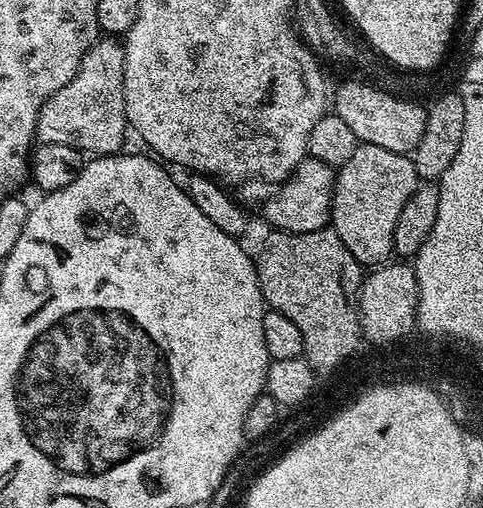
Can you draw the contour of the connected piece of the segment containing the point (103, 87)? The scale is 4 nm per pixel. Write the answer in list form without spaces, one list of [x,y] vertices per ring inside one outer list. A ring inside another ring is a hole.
[[[100,37],[85,52],[73,80],[65,84],[41,108],[35,125],[35,136],[40,143],[69,144],[73,148],[82,150],[87,156],[102,156],[104,154],[118,154],[124,149],[123,141],[129,138],[129,127],[125,116],[123,103],[123,77],[125,76],[125,60],[123,47],[114,37]]]

